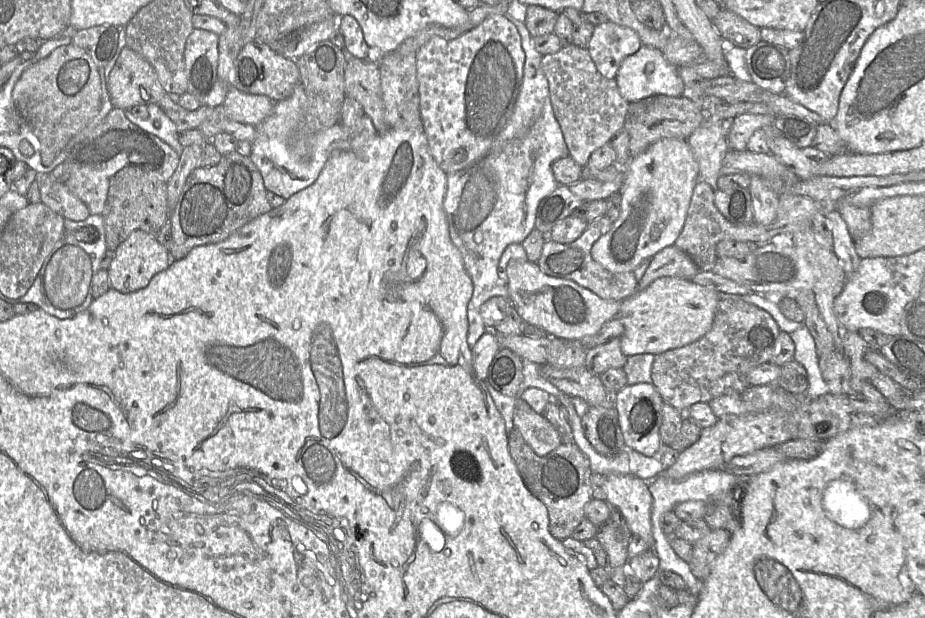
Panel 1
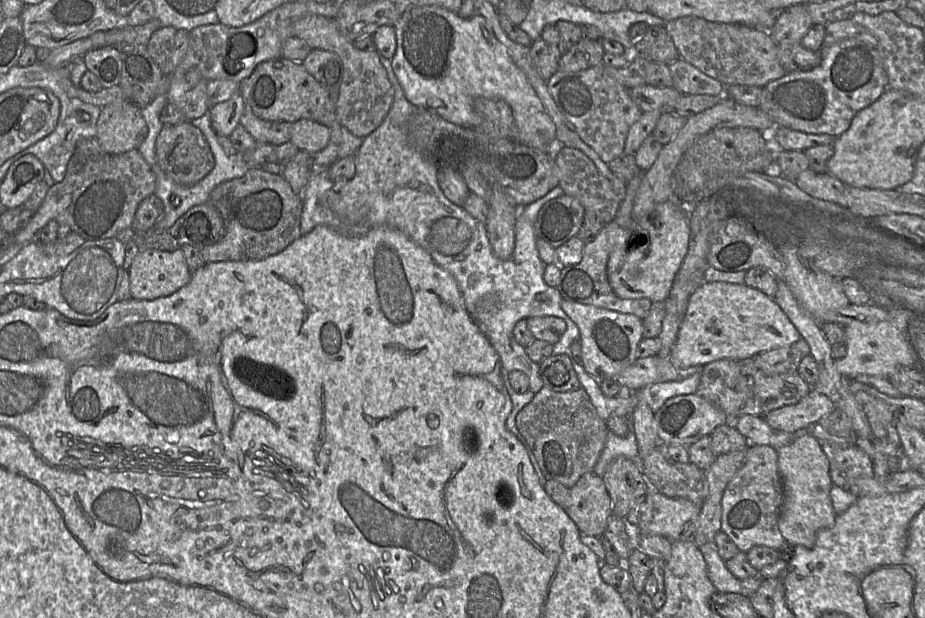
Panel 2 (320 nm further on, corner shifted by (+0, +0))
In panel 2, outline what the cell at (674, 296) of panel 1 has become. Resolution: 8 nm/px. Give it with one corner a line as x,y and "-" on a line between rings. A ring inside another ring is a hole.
704,281
689,297
669,358
674,367
684,369
721,359
752,358
800,339
800,332
781,307
762,291
745,284

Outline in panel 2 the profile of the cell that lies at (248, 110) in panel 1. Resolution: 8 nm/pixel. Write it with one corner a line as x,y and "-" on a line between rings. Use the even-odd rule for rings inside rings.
301,119
290,126
290,142
299,150
319,152
330,140
331,129
312,120

